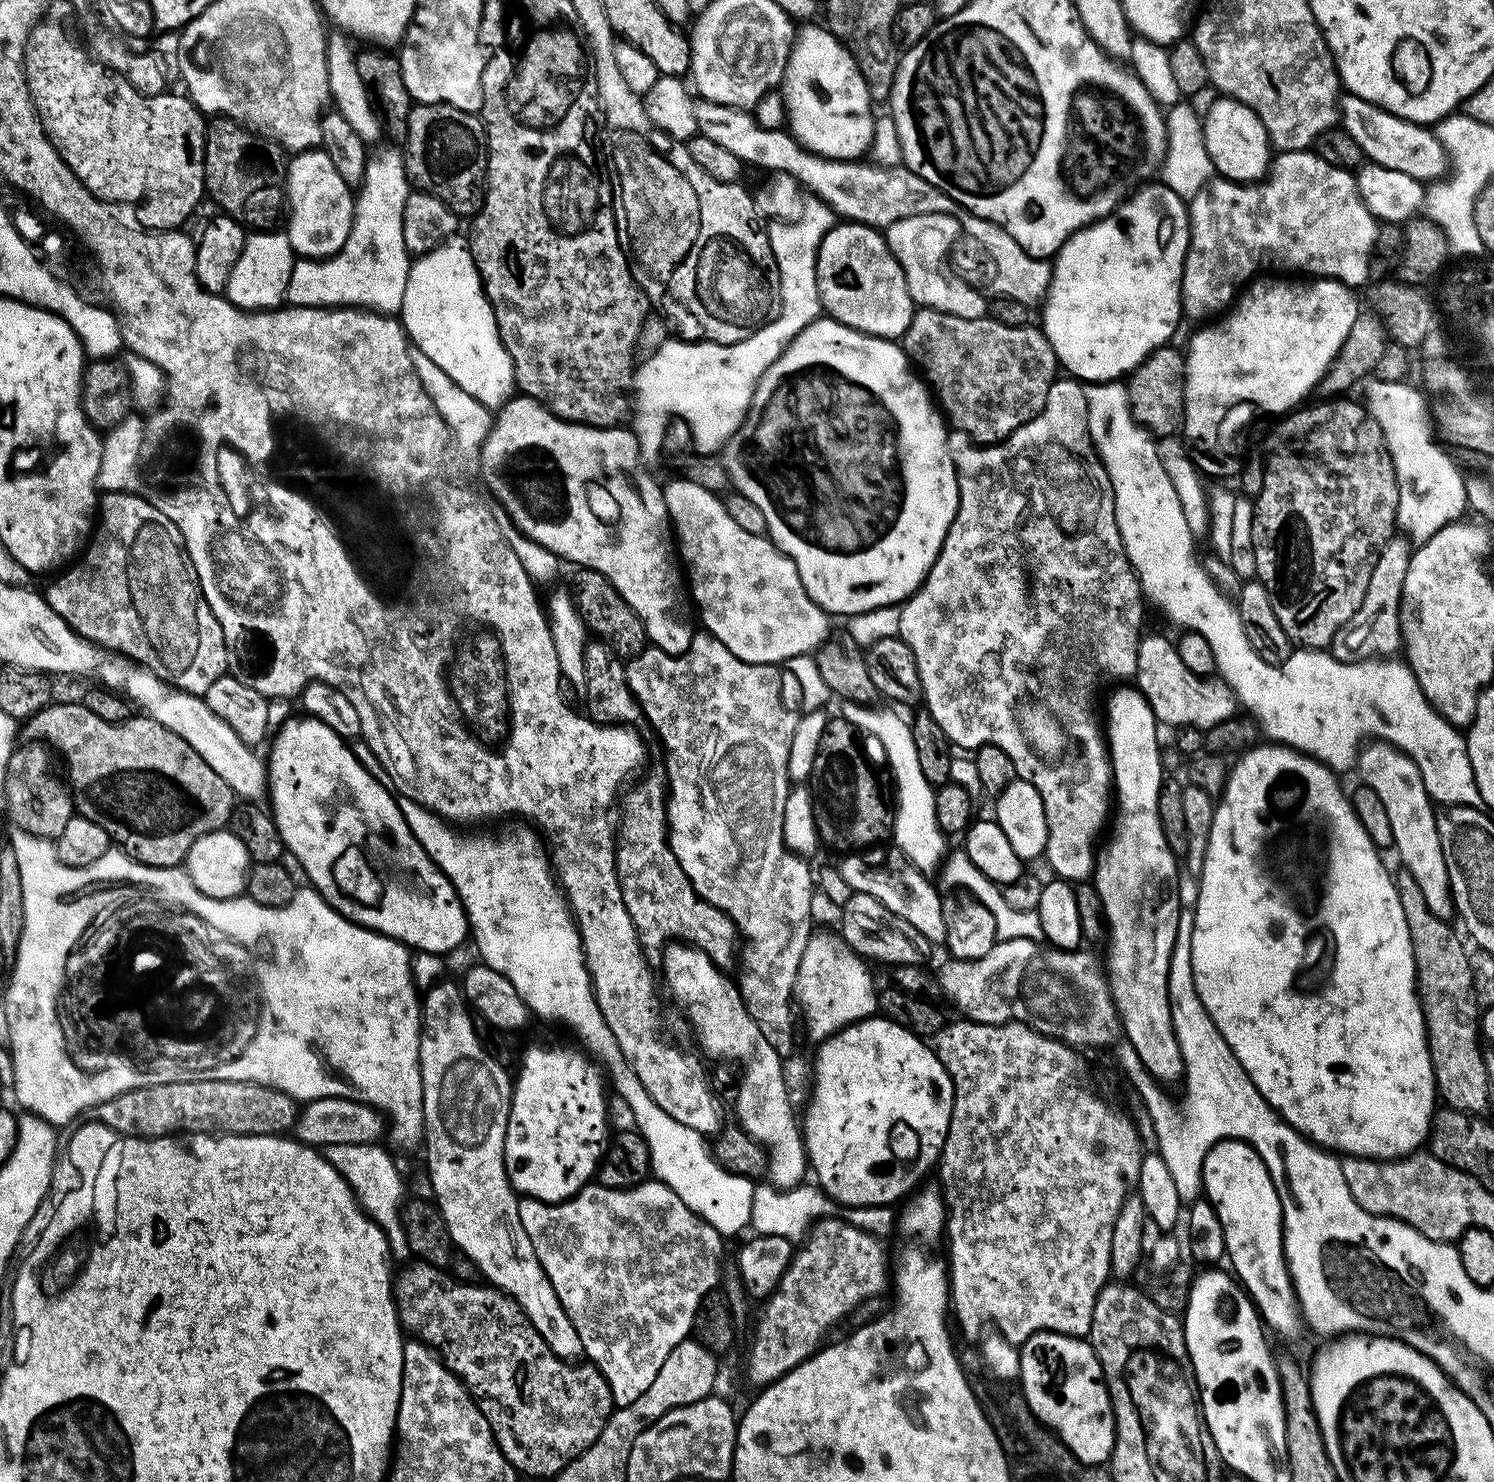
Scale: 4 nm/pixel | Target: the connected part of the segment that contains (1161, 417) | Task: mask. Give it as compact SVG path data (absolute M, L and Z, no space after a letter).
M1173 346L1155 348L1127 377L1128 405L1132 417L1153 437L1175 437L1184 426L1185 353Z

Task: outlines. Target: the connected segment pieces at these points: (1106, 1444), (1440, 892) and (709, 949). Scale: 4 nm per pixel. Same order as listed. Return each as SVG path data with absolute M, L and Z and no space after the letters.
M1035 1332L1019 1353L1018 1384L1032 1413L1084 1464L1107 1465L1116 1441L1116 1419L1091 1343L1063 1332Z
M1383 742L1367 744L1357 753L1354 772L1357 772L1361 782L1369 787L1367 789L1381 799L1382 806L1386 806L1386 814L1390 817L1392 827L1394 852L1400 855L1399 863L1406 870L1410 870L1410 874L1414 874L1414 882L1422 886L1422 895L1426 897L1426 903L1430 905L1433 914L1451 921L1454 905L1452 890L1448 886L1446 858L1442 854L1442 842L1438 838L1438 812L1432 797L1425 790L1421 772L1408 756L1392 745Z
M632 788L618 800L618 827L615 829L616 873L622 890L622 902L632 919L640 947L663 949L669 942L679 938L683 943L707 953L721 968L730 968L733 954L738 950L738 933L732 920L713 904L707 904L697 894L690 878L678 866L678 858L674 858L672 848L668 844L668 814L666 811L666 792L660 788Z

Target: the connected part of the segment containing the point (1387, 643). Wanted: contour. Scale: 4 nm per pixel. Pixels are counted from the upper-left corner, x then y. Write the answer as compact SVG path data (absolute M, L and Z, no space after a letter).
M1393 538L1384 543L1376 553L1374 570L1370 574L1370 586L1358 614L1338 630L1332 640L1330 654L1344 664L1359 664L1364 657L1372 658L1383 648L1392 648L1400 640L1400 591L1405 591L1410 576L1410 547L1404 538Z

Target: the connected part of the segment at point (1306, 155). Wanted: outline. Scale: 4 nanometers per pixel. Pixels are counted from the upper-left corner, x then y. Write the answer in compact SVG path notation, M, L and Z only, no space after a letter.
M1311 150L1303 152L1281 152L1273 155L1270 160L1270 177L1272 176L1271 204L1276 208L1276 248L1288 248L1288 264L1293 264L1295 271L1300 274L1307 274L1312 278L1327 278L1329 280L1340 280L1349 288L1359 289L1359 284L1368 280L1368 263L1372 260L1372 247L1376 244L1376 227L1378 221L1362 202L1359 190L1356 189L1355 175L1347 168L1335 168L1330 162L1322 162L1316 153Z

